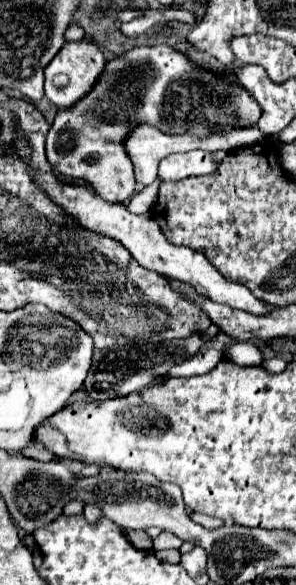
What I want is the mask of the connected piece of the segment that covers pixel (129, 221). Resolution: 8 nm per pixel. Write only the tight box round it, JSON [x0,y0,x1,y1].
[34,173,268,315]

